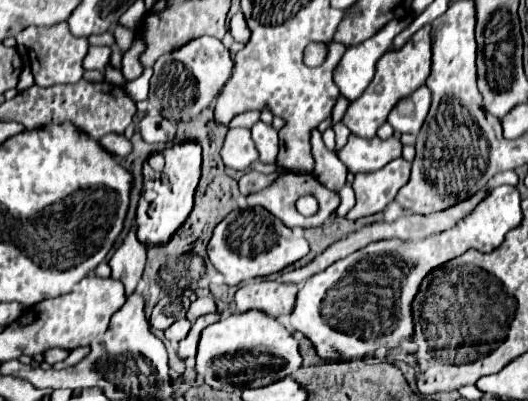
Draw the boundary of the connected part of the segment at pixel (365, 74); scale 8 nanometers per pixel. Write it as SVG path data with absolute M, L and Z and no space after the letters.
M392 20L382 30L378 30L374 38L368 38L366 42L350 46L346 50L334 70L334 82L338 84L342 96L356 100L366 90L366 86L374 78L378 58L382 58L382 54L390 50L394 36L400 34L406 26L406 20Z

